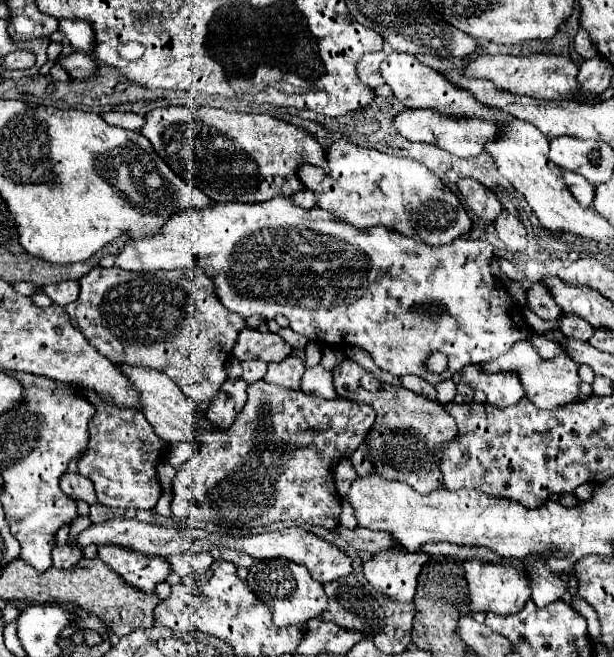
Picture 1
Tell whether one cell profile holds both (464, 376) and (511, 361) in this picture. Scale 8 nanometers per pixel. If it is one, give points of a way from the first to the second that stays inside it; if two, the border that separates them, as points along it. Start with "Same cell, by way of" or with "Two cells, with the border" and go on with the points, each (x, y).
Two cells, with the border (481, 365), (482, 370), (485, 370), (489, 373), (503, 371), (514, 371), (515, 373), (518, 373), (523, 389), (525, 390), (525, 396)

